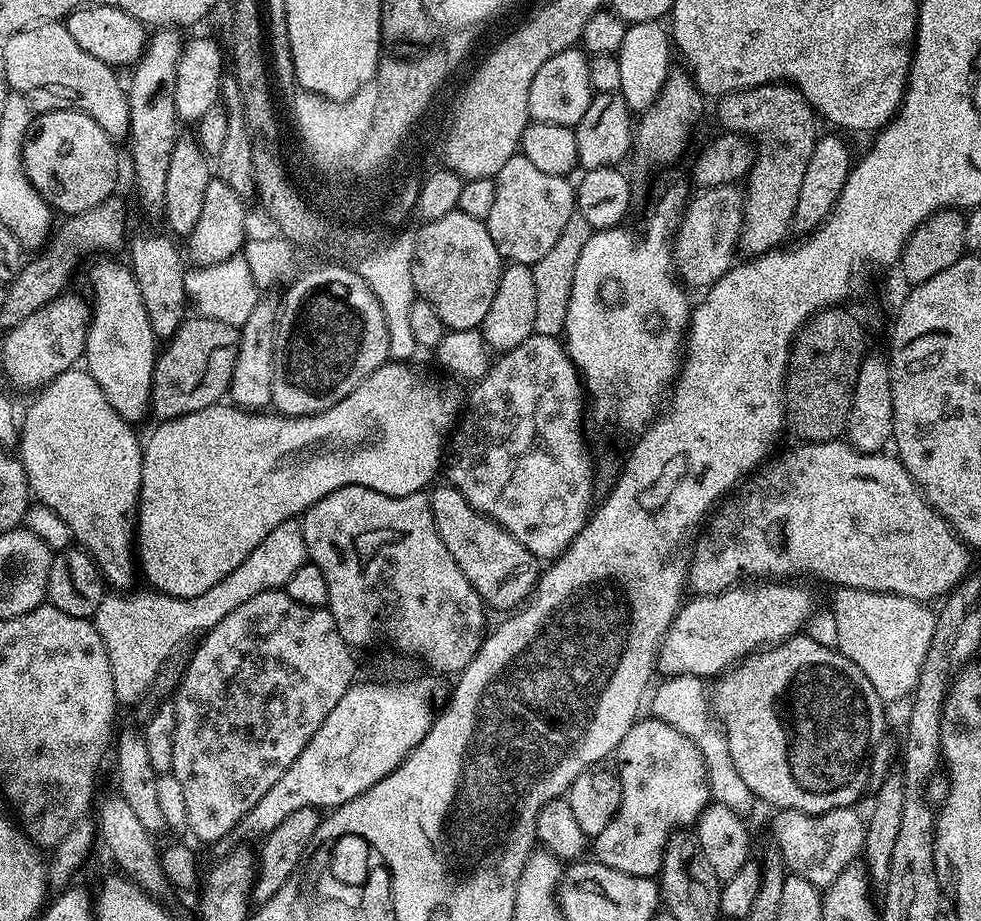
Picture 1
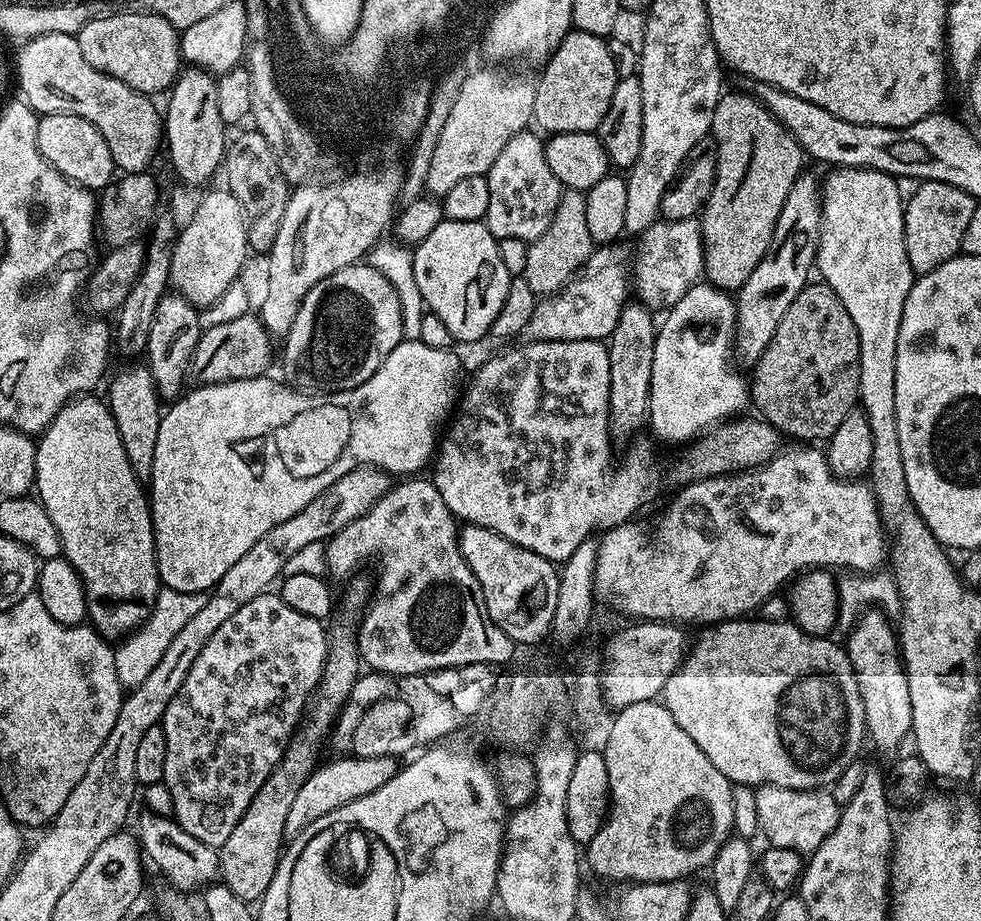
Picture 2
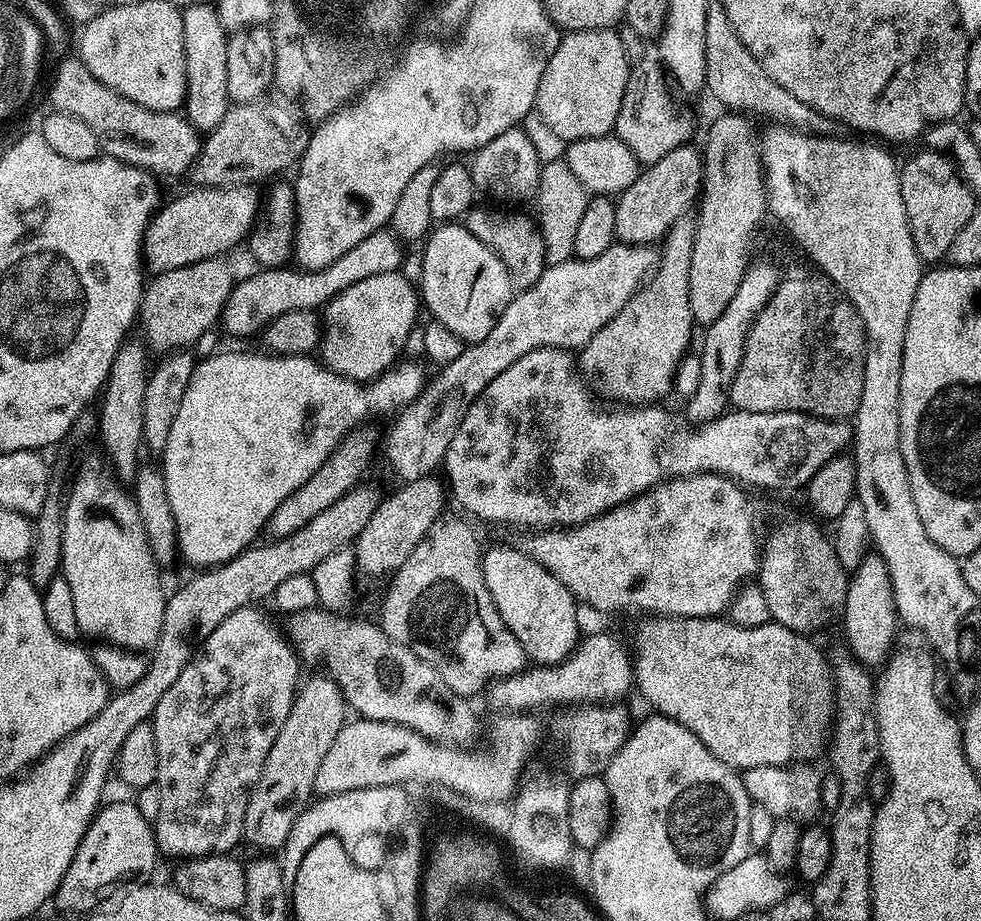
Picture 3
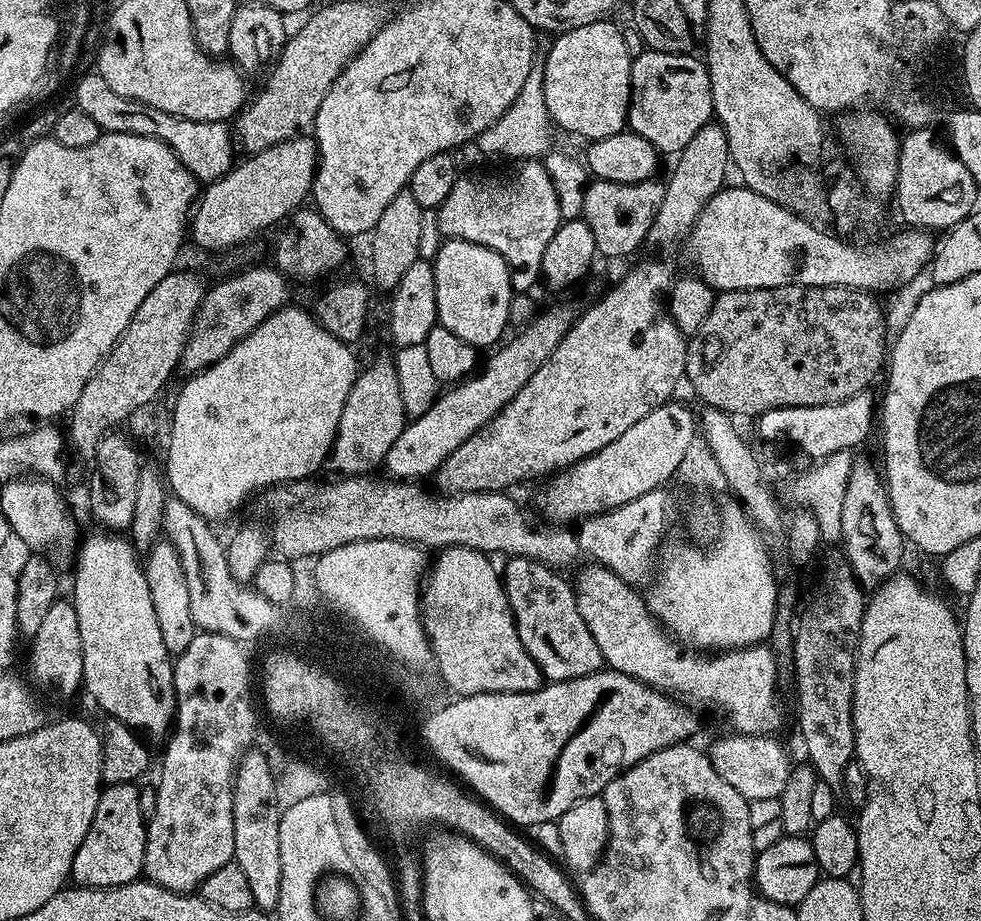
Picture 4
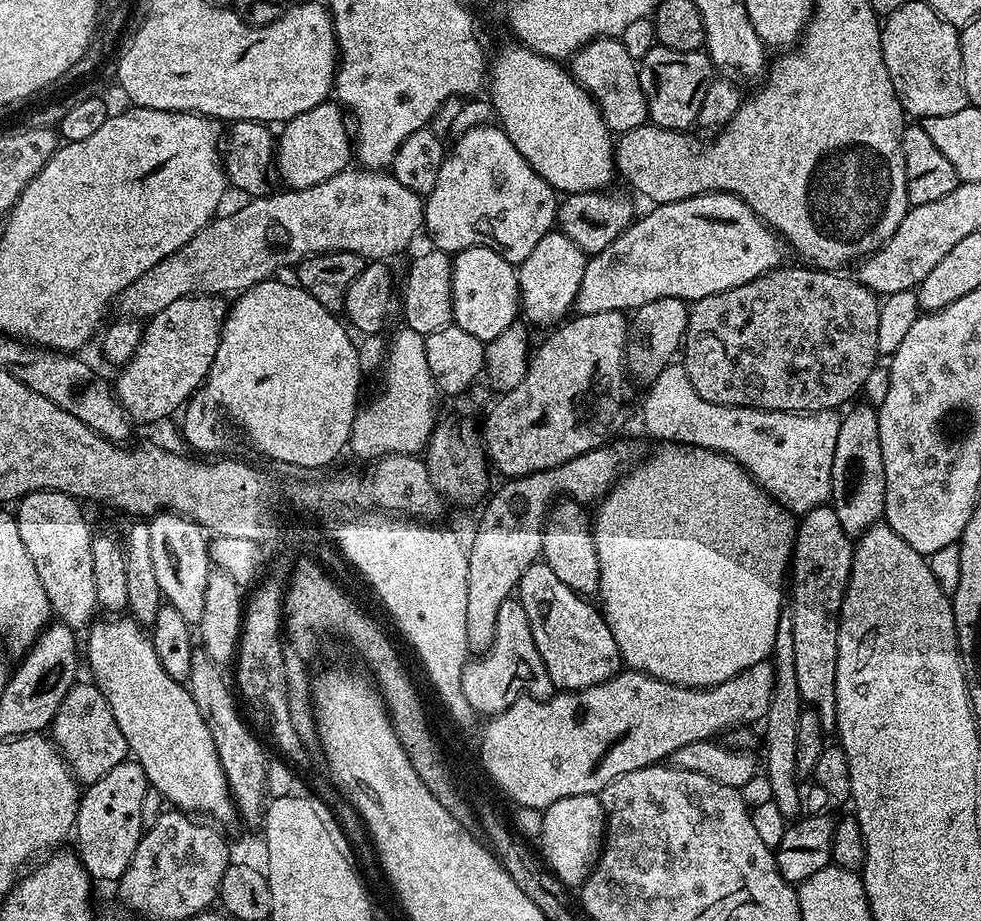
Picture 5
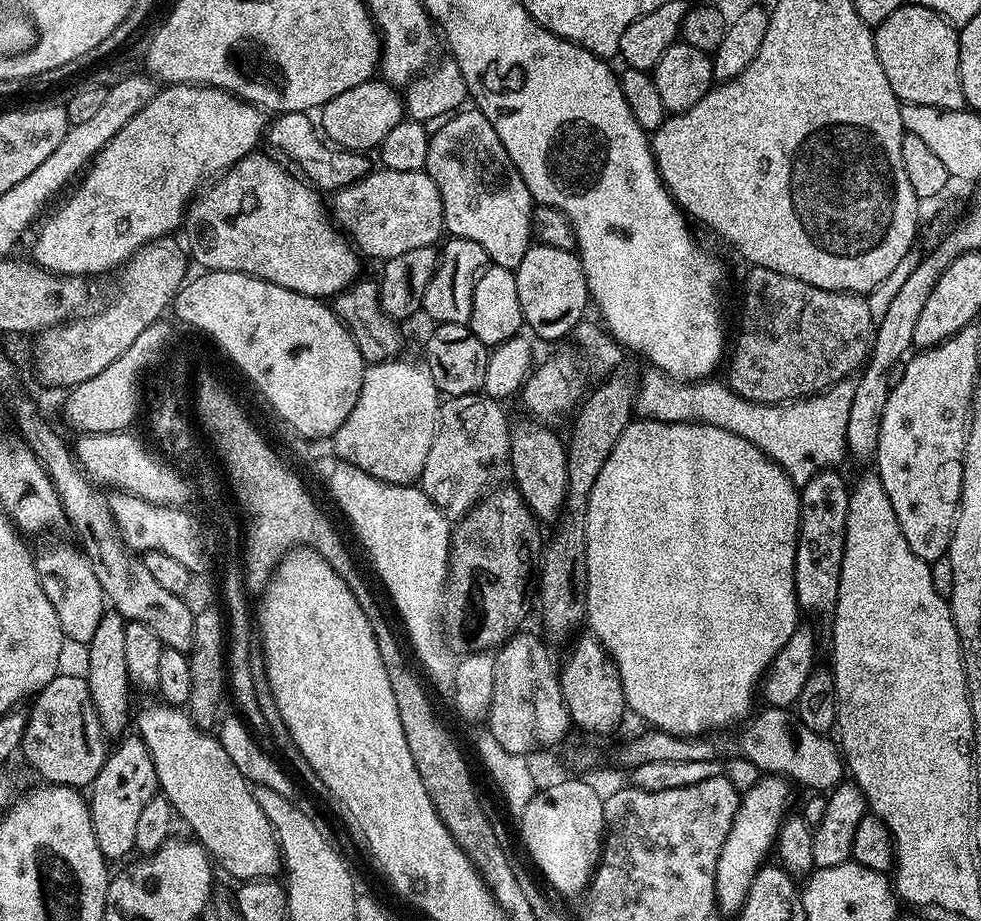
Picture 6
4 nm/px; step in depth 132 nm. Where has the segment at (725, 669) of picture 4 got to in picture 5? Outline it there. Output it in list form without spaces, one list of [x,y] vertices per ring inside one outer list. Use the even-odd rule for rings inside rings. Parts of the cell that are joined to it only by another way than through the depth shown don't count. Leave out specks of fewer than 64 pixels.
[[[567,498],[561,499],[549,511],[544,525],[544,537],[542,538],[543,563],[554,570],[554,574],[560,581],[566,582],[570,590],[585,598],[592,598],[600,591],[600,571],[598,570],[598,550],[594,546],[593,521],[590,512],[583,504]]]

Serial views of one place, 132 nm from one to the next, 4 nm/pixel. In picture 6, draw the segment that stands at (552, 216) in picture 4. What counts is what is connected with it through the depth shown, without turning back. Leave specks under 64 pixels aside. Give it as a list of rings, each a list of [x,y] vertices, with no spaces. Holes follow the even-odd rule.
[[[461,110],[437,128],[428,138],[426,171],[440,191],[447,235],[478,242],[495,267],[516,269],[534,240],[534,201],[522,174],[510,162],[506,146],[482,113]]]

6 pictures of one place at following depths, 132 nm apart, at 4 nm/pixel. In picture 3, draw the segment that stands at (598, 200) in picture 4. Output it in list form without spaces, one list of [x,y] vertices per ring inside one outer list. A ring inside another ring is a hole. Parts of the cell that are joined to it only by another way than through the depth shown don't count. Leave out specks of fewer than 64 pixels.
[[[686,143],[678,150],[670,150],[666,158],[647,165],[639,178],[615,197],[614,230],[619,243],[655,245],[663,241],[674,221],[689,211],[687,208],[697,199],[704,178],[701,149],[692,147]]]

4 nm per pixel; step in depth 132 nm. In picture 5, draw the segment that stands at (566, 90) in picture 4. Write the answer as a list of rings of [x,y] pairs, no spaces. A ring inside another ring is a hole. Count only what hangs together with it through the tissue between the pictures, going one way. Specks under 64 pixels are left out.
[[[623,39],[590,41],[585,48],[580,48],[572,55],[570,71],[572,77],[592,95],[606,126],[614,134],[623,134],[649,123],[646,94],[642,94],[638,62],[626,50]]]

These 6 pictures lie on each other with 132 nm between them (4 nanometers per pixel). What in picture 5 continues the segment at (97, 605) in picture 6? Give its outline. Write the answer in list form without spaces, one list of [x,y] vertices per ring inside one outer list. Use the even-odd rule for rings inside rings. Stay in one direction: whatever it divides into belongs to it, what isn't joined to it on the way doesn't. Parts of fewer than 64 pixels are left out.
[[[31,492],[20,497],[14,508],[18,534],[22,534],[26,554],[30,554],[34,570],[38,570],[38,578],[42,578],[42,590],[50,598],[52,615],[73,630],[87,629],[98,612],[92,557],[94,529],[80,507],[77,497],[64,492]]]

